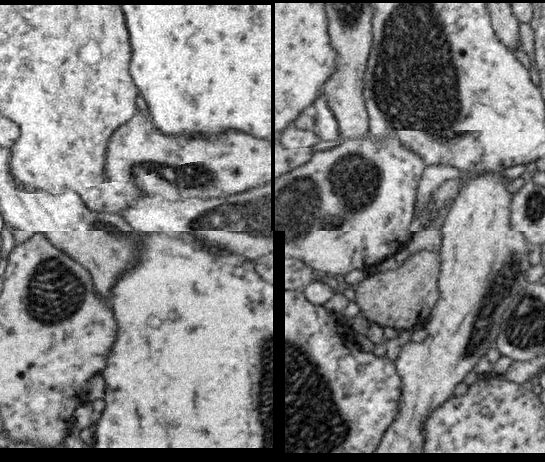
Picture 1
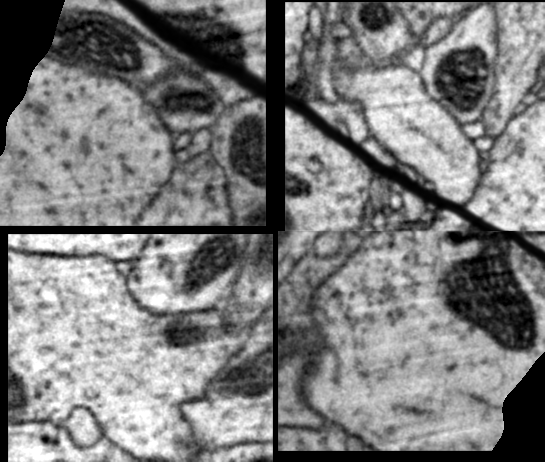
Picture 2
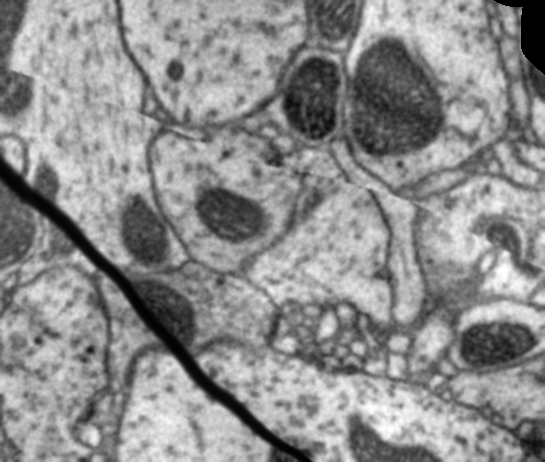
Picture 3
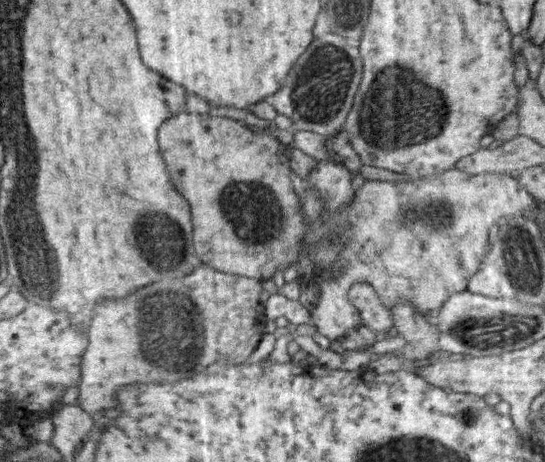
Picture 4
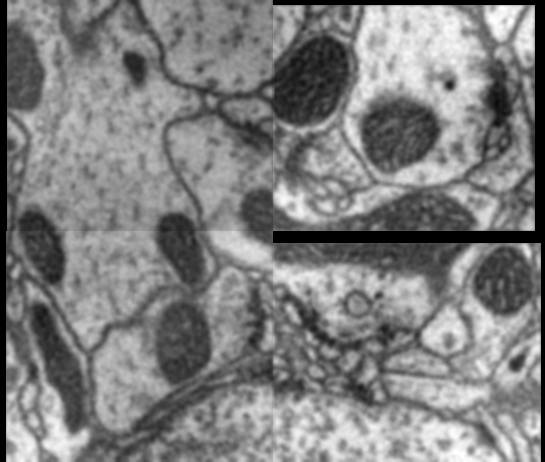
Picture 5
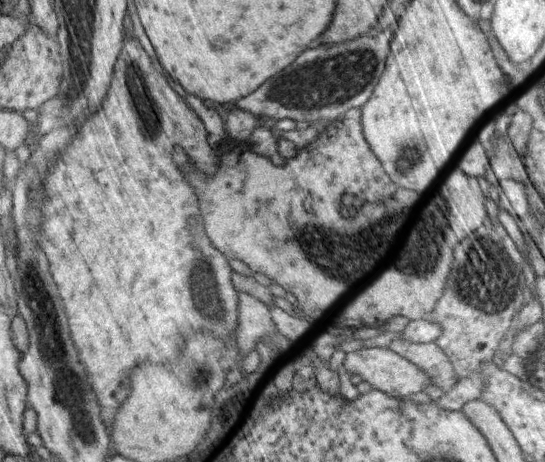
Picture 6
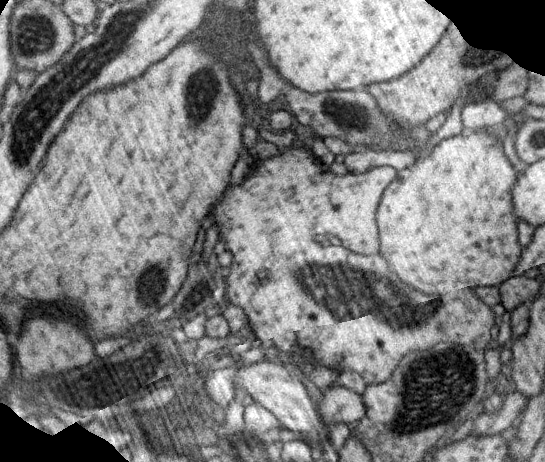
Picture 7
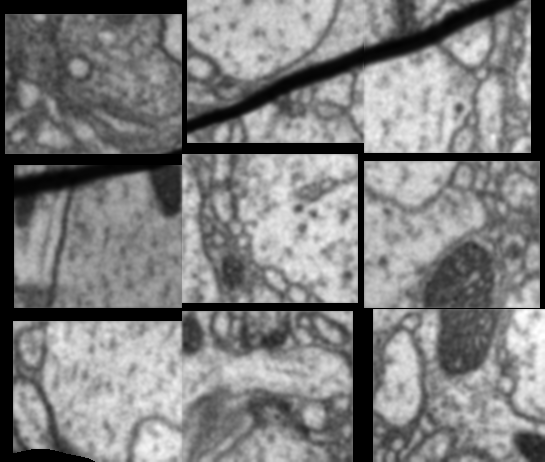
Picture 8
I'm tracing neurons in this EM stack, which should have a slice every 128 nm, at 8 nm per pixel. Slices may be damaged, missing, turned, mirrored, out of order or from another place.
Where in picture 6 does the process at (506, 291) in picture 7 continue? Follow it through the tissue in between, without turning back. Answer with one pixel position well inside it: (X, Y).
(505, 163)

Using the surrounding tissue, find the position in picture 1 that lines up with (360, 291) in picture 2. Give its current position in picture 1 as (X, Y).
(242, 318)

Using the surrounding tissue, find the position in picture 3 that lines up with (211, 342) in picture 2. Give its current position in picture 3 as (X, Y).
(134, 236)

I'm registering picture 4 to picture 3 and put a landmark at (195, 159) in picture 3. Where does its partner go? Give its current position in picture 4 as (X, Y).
(203, 138)

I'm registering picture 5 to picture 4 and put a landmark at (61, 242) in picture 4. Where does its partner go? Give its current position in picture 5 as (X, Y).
(70, 224)

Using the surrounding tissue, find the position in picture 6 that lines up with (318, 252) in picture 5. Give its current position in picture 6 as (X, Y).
(339, 258)

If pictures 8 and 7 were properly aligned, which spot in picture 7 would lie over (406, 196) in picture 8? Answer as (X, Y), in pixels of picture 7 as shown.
(393, 284)

